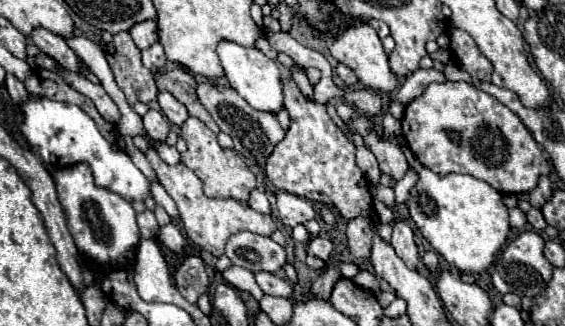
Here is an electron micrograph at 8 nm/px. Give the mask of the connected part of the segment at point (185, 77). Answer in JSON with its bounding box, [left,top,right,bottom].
[156,67,218,133]

